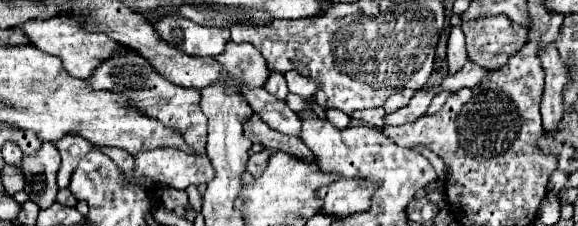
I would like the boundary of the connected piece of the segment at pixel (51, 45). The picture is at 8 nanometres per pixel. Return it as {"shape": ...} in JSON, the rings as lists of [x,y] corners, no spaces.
{"shape":[[[60,16],[60,18],[50,18],[50,20],[30,20],[22,24],[20,28],[28,34],[32,44],[40,48],[46,54],[58,56],[64,64],[64,68],[76,76],[76,78],[90,78],[100,66],[102,60],[112,58],[112,54],[126,54],[126,48],[122,44],[116,44],[110,36],[102,32],[90,32],[82,28],[82,22],[86,22],[86,16]]]}

